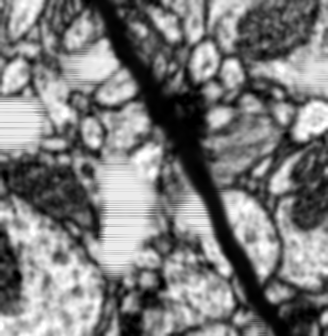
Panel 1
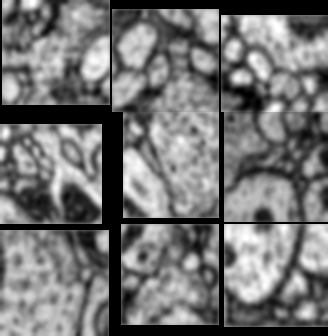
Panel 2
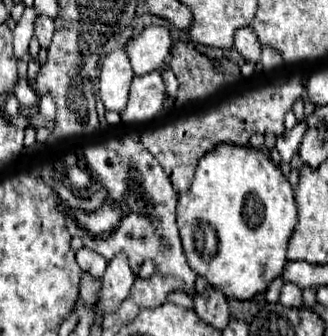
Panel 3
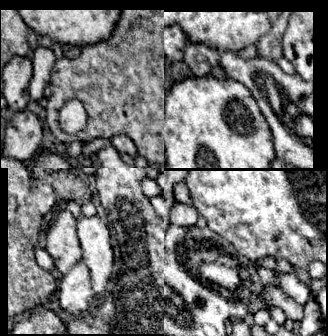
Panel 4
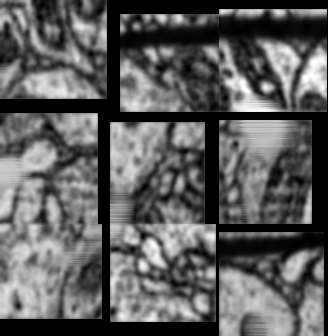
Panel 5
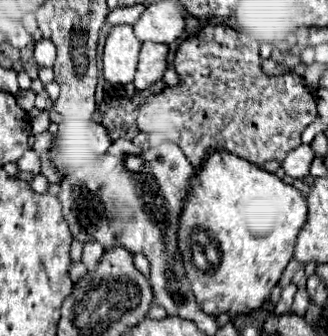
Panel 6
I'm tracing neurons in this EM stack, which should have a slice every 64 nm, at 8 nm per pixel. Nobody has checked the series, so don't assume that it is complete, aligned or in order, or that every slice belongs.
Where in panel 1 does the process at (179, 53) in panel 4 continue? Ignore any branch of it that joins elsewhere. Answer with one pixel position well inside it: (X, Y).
(253, 335)

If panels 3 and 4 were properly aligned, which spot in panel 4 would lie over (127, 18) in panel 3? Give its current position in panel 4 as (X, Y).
(112, 302)

